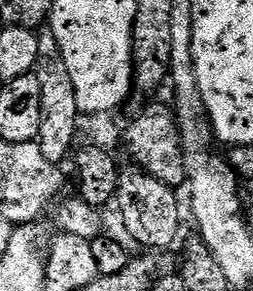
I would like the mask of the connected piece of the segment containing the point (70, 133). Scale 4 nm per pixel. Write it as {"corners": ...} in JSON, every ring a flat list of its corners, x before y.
{"corners":[[48,27,36,30,36,34,39,39,39,59,35,72,41,88,41,118,36,142,47,160,52,165,60,166,61,160,69,152,69,156,74,152,73,140,77,137,77,120,82,114,79,111,79,103,75,103,75,83,71,83,69,62,62,54,60,40]]}

